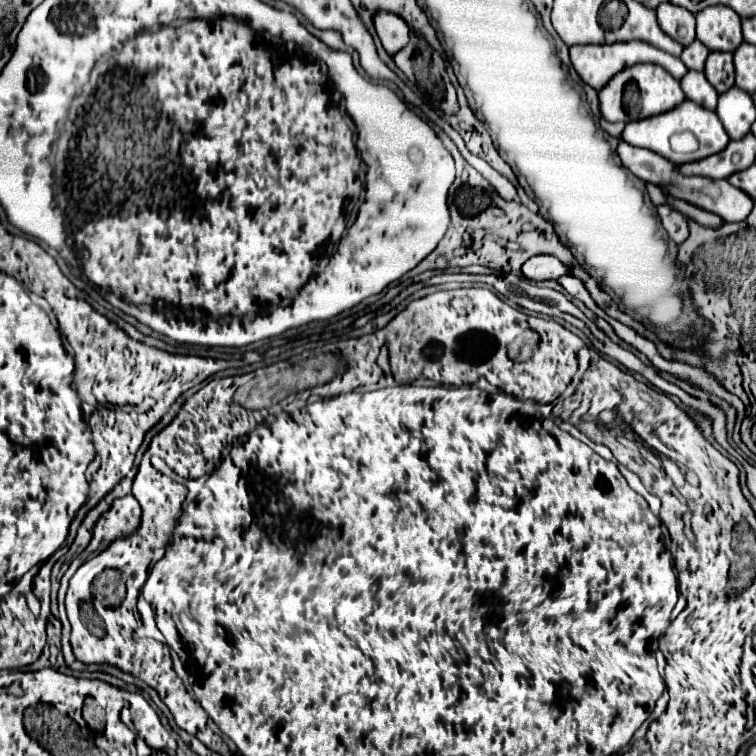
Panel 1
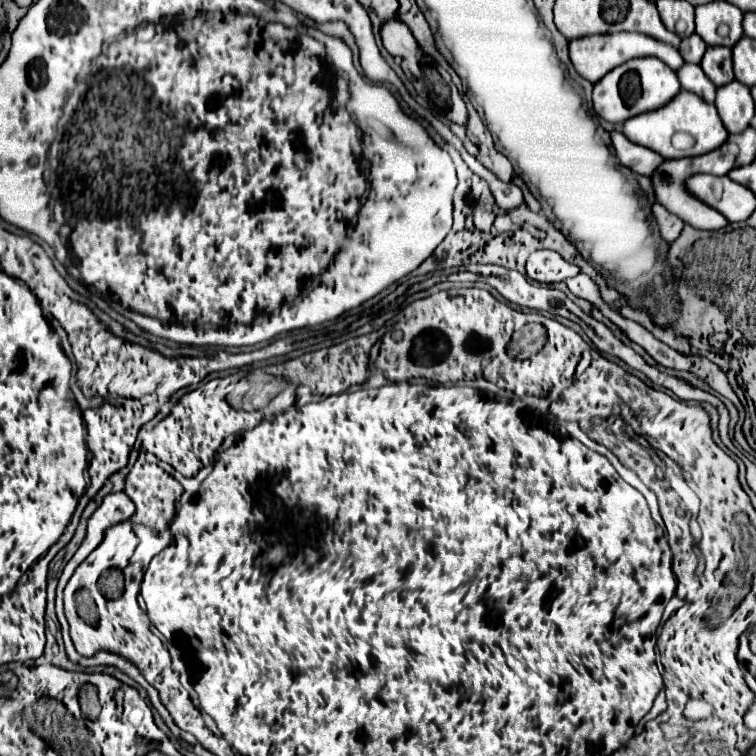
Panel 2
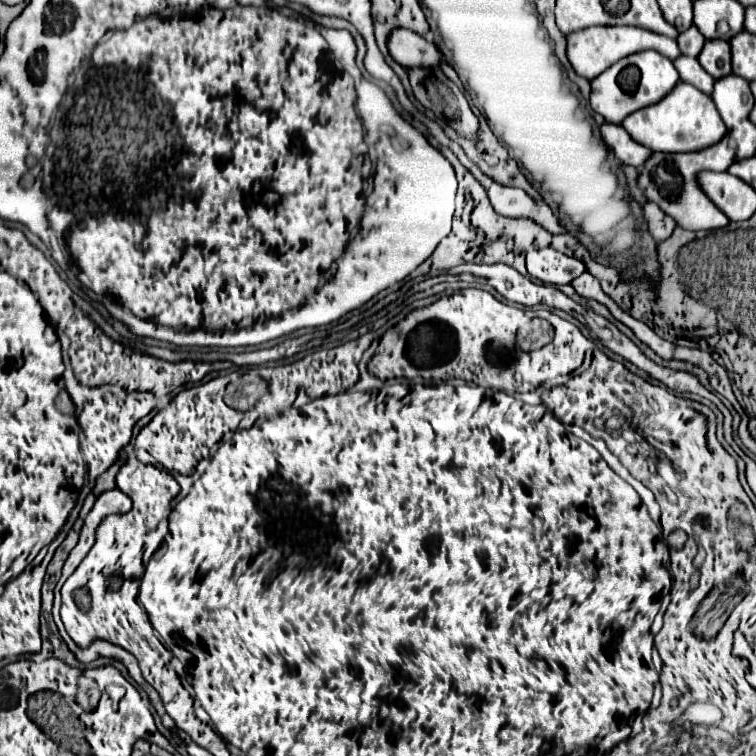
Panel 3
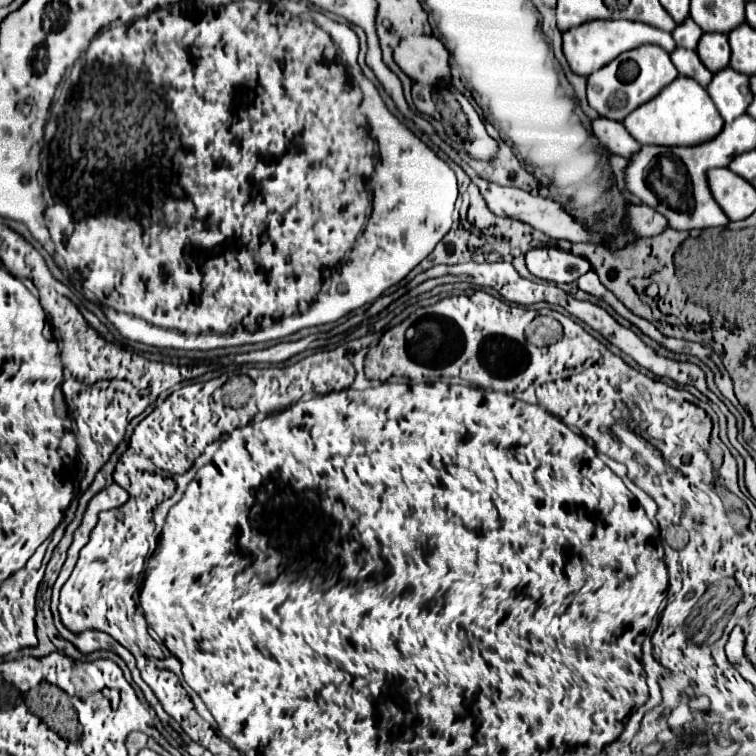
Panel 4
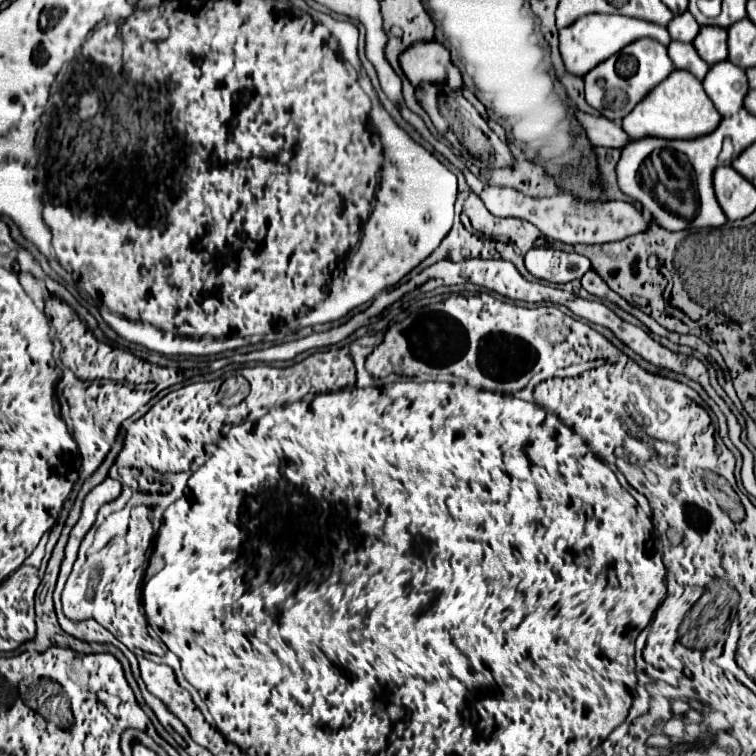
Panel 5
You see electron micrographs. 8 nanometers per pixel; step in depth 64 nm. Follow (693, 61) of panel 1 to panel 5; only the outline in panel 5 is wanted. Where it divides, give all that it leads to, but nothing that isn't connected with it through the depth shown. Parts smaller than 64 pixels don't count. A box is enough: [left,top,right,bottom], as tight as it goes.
[668,12,700,44]

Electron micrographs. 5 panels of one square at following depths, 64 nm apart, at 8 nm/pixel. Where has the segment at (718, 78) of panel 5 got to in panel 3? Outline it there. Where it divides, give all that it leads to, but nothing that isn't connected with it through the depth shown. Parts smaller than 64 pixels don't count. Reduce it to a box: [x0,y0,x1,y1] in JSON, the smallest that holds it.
[712,74,754,130]

